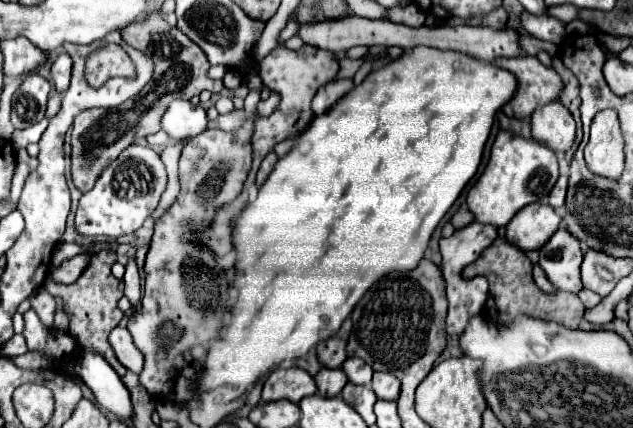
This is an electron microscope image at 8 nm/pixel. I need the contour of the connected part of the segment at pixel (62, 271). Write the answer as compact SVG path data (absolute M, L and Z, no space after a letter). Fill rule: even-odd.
M79 254L79 256L73 256L69 260L63 260L59 266L51 268L49 278L55 280L55 282L73 284L79 278L79 274L85 270L87 262L89 262L89 256L85 256L85 254Z

